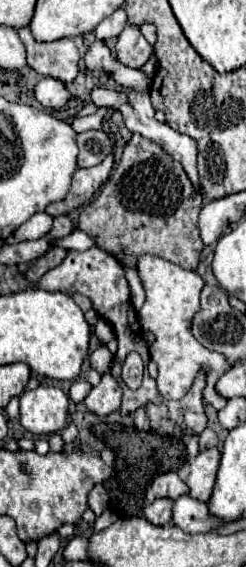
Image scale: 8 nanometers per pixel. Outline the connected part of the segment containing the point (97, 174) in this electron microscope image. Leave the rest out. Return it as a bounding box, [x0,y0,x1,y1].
[45,154,112,217]

